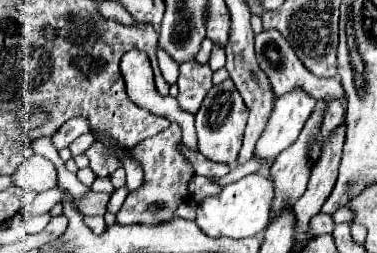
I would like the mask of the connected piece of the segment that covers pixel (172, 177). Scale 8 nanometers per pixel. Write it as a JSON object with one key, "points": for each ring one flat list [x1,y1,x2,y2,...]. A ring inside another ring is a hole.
{"points":[[171,124,167,130,159,132,153,138,143,140,133,148,133,156,143,164,145,180,143,184,133,190,121,210,117,212,117,224,161,224,173,218,173,212,183,202,185,196,189,196,189,180,193,178,191,164,183,158,183,154,177,150,177,144,181,142,181,128,177,124]]}

